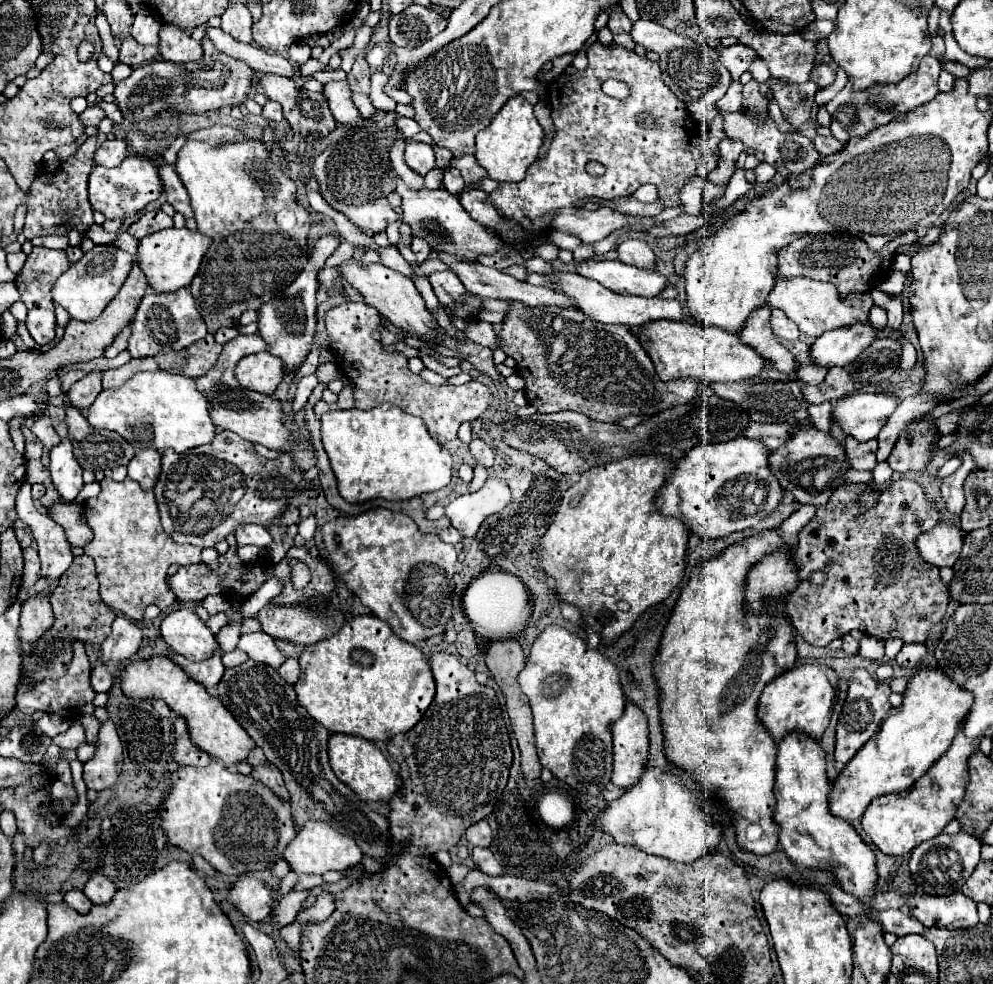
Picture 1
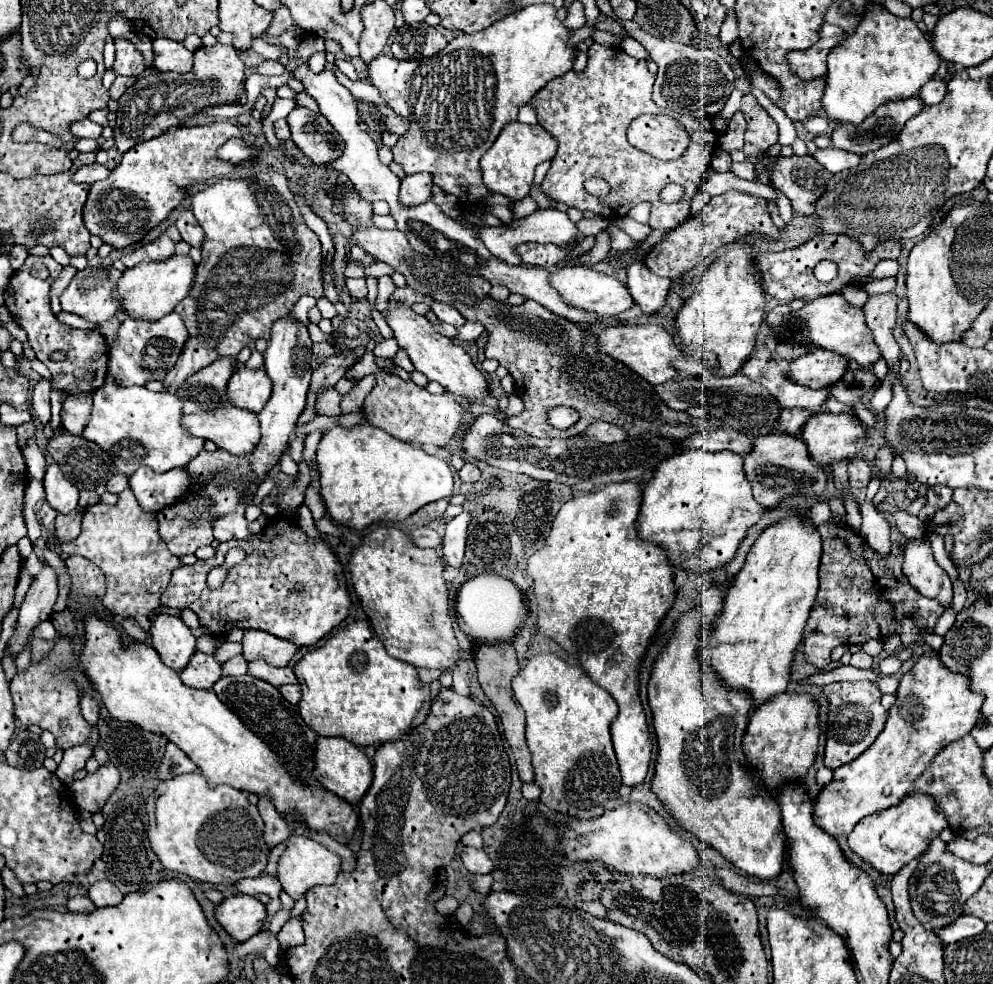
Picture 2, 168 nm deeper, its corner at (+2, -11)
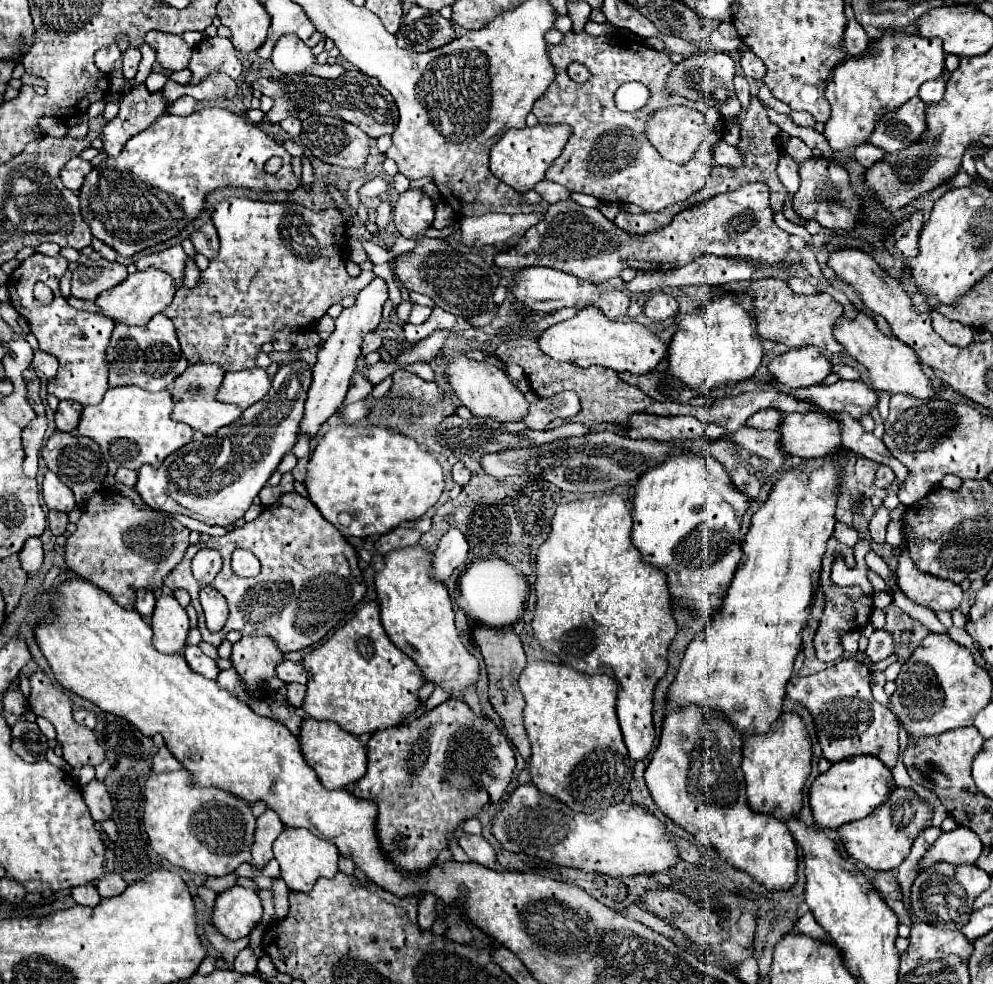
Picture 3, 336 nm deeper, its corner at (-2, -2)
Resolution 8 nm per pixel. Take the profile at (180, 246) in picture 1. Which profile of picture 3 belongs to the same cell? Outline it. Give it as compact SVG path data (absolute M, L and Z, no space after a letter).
M144 270L130 274L120 286L114 286L112 290L100 294L96 298L96 306L100 308L100 314L104 314L114 322L122 322L128 326L144 326L152 320L152 316L162 312L172 302L174 292L176 288L172 278L168 278L168 274L164 274L162 270Z

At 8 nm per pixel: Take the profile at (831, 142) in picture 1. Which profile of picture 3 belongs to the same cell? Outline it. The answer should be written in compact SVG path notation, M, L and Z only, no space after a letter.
M864 144L854 150L854 160L858 160L864 168L870 168L876 162L882 162L884 158L886 158L886 152L880 150L878 146L872 146L872 144Z

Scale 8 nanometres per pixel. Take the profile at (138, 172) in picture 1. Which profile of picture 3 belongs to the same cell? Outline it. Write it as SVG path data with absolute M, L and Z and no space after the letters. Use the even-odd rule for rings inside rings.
M204 108L184 118L164 114L152 126L128 140L118 156L106 158L92 168L78 192L80 214L94 238L114 248L124 258L132 258L134 254L162 244L174 238L180 230L184 230L206 208L206 196L218 188L294 192L298 188L298 180L292 174L290 158L292 156L282 146L278 146L266 132L262 132L254 124L246 124L238 114L224 108ZM272 156L280 156L284 162L278 174L264 172L264 164Z

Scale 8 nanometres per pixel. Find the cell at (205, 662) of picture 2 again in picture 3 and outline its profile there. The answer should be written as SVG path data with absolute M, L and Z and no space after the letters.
M186 646L184 658L186 658L188 666L190 666L194 672L198 672L198 674L210 678L210 680L216 680L218 672L220 672L218 666L216 666L216 662L214 662L212 658L208 658L198 646Z

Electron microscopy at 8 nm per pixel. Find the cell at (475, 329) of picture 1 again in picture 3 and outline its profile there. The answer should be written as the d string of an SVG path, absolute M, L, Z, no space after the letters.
M416 303L412 304L410 323L420 324L420 322L424 322L428 318L428 314L430 314L430 308L428 306L420 306L420 304Z

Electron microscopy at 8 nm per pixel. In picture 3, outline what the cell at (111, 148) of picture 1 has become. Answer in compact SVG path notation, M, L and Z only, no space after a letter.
M72 158L70 162L66 162L66 166L60 170L60 178L62 178L62 184L68 188L68 190L80 190L86 174L92 170L90 162L82 160L82 158Z

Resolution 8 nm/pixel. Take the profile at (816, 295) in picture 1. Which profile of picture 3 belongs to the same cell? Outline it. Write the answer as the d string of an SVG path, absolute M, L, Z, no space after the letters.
M858 314L854 320L846 320L842 316L840 322L836 322L836 340L842 342L846 346L846 352L868 370L870 384L876 390L886 390L890 394L906 394L906 396L912 396L918 400L938 398L930 378L920 368L920 360L918 360L916 352L910 346L906 346L904 342L900 342L898 338L884 336L876 328L876 322L870 316Z

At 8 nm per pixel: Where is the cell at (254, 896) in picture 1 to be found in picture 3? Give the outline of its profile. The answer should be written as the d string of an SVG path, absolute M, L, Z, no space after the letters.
M234 886L218 894L212 912L214 928L228 940L240 940L252 932L262 918L262 902L252 888Z

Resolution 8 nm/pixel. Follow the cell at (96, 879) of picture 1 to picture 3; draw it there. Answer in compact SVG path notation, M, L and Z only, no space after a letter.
M112 872L112 874L106 874L102 880L96 882L96 888L100 892L102 898L110 898L110 896L118 896L126 890L126 882L122 880L120 874Z

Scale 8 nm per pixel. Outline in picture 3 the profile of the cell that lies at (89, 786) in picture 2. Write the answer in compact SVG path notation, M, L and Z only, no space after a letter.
M92 780L88 786L82 788L82 794L84 794L86 806L90 808L94 822L104 822L104 820L112 818L112 800L106 792L104 782Z

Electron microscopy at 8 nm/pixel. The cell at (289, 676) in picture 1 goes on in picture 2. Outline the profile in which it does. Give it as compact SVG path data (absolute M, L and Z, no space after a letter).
M290 683L280 687L280 693L284 695L284 699L288 699L292 705L296 705L300 701L300 685L298 683Z

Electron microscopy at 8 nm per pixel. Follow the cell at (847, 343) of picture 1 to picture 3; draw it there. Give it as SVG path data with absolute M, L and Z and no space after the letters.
M796 348L776 356L768 364L772 380L788 388L820 384L830 374L830 362L816 348Z

